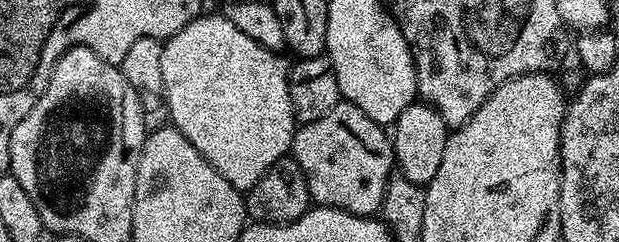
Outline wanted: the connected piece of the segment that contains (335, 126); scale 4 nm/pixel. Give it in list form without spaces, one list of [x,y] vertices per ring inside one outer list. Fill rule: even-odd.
[[[341,100],[334,108],[330,108],[330,112],[326,112],[326,116],[303,123],[292,135],[290,154],[302,168],[308,193],[316,206],[329,206],[359,216],[375,215],[383,207],[384,194],[387,192],[389,179],[394,174],[392,140],[385,127],[370,120],[370,116],[362,112],[362,108]]]

